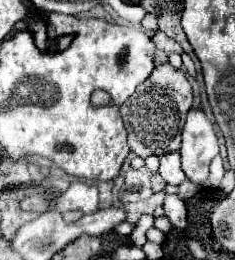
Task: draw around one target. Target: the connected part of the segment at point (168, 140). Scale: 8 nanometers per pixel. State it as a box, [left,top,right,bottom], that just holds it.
[121,63,193,157]

